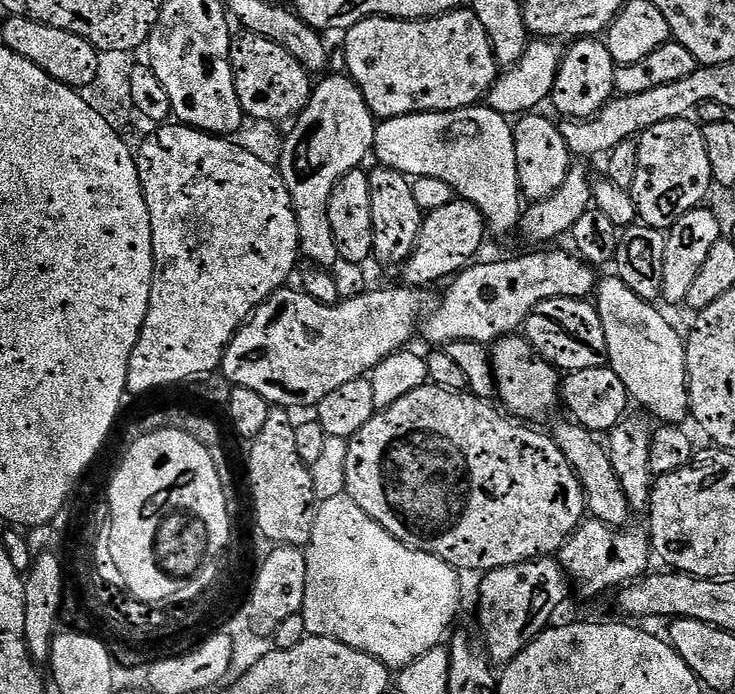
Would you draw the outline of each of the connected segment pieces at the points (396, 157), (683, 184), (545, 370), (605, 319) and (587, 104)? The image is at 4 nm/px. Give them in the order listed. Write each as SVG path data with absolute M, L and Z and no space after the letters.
M473 106L470 108L459 108L453 112L412 112L409 116L395 116L389 120L381 120L376 125L376 137L373 142L374 156L380 160L379 163L385 168L393 168L400 171L402 175L409 178L430 178L440 179L442 182L452 188L453 193L459 199L469 200L478 211L484 216L484 222L489 233L492 232L496 236L504 236L507 232L515 233L520 223L522 215L522 193L520 184L518 182L518 161L515 158L515 134L513 132L513 125L510 123L509 117L502 113L495 112L492 108L487 106Z
M692 118L667 120L650 126L638 136L638 174L634 174L634 186L630 189L636 203L636 215L649 228L668 230L688 211L705 203L704 195L714 188L710 170L710 154L706 154L704 129Z
M509 334L501 337L492 348L492 366L495 370L497 395L502 398L507 411L521 414L521 419L538 418L544 415L556 402L560 394L559 371L540 357L525 337Z
M609 274L596 285L594 293L594 305L601 316L602 328L605 330L605 338L608 343L608 364L622 378L629 397L641 404L645 413L651 414L657 421L665 425L679 425L682 420L688 420L690 409L688 406L688 367L686 366L686 340L683 335L672 329L672 324L656 309L655 303L638 298L626 282L622 282L619 276Z
M579 37L570 48L563 53L557 78L552 88L550 102L569 119L591 119L597 115L615 93L615 72L617 65L610 57L605 41L597 37Z

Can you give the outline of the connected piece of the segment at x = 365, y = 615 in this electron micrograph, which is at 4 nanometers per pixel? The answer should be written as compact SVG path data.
M343 494L338 497L323 501L315 509L316 521L312 527L312 536L306 545L306 598L302 609L302 621L304 620L304 632L310 636L325 636L334 638L354 650L362 650L374 658L378 658L389 670L399 670L405 668L410 662L414 662L426 650L441 647L444 635L448 632L448 627L456 620L456 615L460 612L460 576L461 573L446 563L442 558L432 556L428 552L419 552L416 548L406 546L393 538L384 527L370 514L366 514L359 506Z

